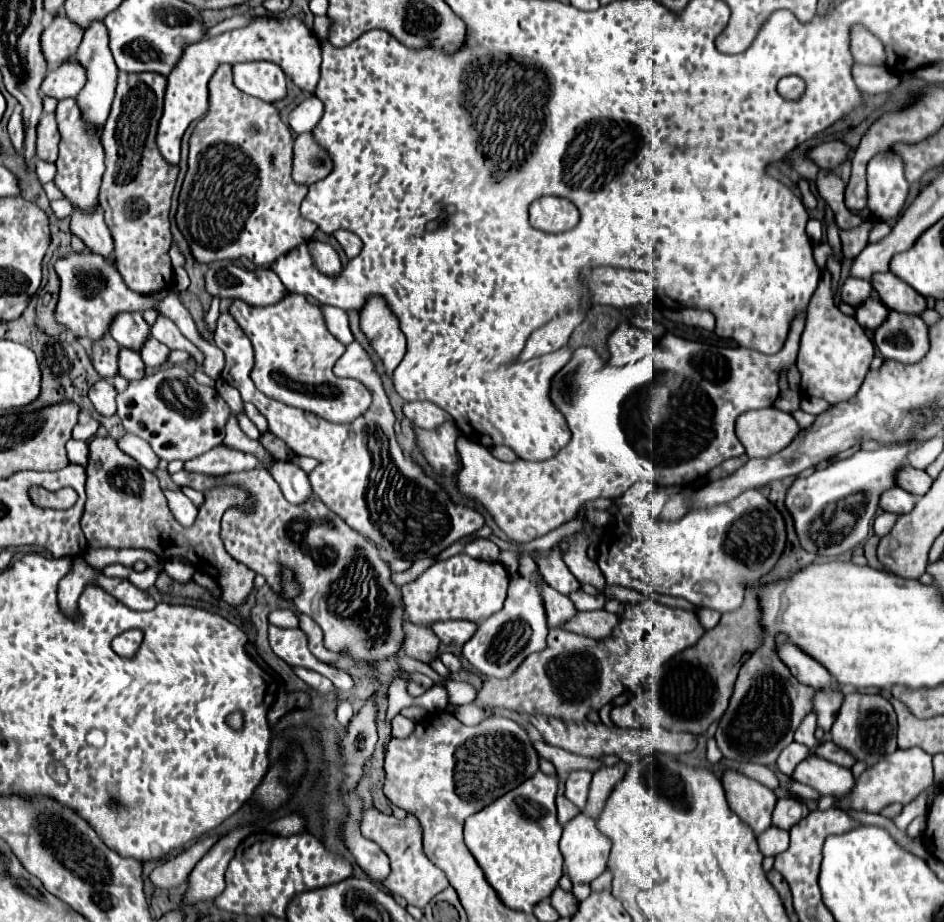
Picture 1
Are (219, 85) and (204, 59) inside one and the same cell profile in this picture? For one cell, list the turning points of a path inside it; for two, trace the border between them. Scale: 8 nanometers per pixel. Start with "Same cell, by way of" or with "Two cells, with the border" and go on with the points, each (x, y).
Two cells, with the border (198, 120), (207, 114), (209, 108), (208, 82), (211, 80), (213, 73), (221, 65), (230, 64)

